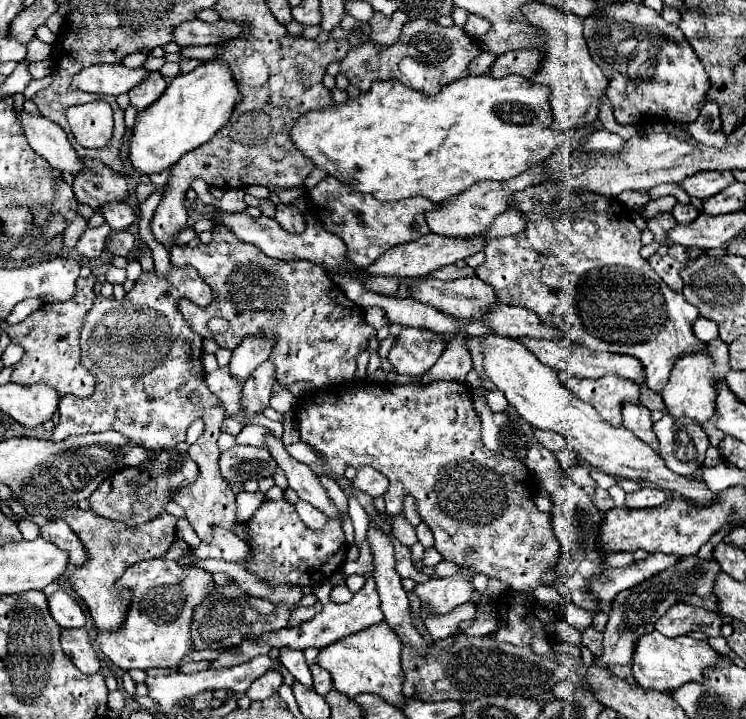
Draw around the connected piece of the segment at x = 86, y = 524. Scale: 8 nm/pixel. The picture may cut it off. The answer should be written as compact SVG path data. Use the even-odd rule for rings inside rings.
M69 507L57 515L61 521L65 521L87 545L87 551L91 553L91 561L87 565L75 569L69 577L71 587L77 591L79 597L85 599L89 613L97 625L97 629L103 631L117 631L127 617L127 607L131 605L133 593L127 589L119 589L115 583L125 573L125 569L137 561L145 559L157 559L167 553L171 543L175 541L175 525L177 517L169 513L161 513L155 519L141 523L137 527L129 527L121 521L111 521L101 515L95 515L93 511L83 511L79 507Z

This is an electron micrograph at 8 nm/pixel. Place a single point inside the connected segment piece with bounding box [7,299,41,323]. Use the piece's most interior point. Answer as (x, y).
(25, 308)

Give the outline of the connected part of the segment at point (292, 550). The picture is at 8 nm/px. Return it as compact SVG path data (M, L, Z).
M287 499L265 501L255 517L247 521L249 535L249 555L245 559L245 569L257 575L271 587L277 585L297 585L313 587L327 581L345 561L345 553L339 553L345 547L345 533L337 517L329 519L323 529L305 529L299 519L295 505Z

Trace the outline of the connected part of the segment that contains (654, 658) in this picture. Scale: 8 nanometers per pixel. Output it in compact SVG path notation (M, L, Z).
M659 631L649 633L647 637L639 639L639 645L635 649L635 661L633 661L633 677L643 689L655 689L661 693L671 693L679 689L683 683L689 681L703 681L703 671L717 663L721 655L705 641L697 641L689 635L669 639L661 635Z

